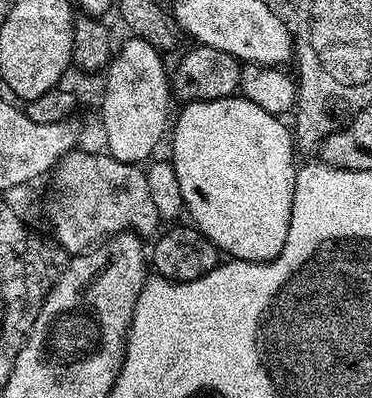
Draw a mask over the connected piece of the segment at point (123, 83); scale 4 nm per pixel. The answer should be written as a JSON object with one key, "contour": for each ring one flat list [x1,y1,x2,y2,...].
{"contour":[[131,36,129,40,119,49,117,46,104,70,102,133,106,136,105,152,126,165,136,165,149,162,162,136,163,141,167,136,172,121,172,85,159,49,140,37]]}

